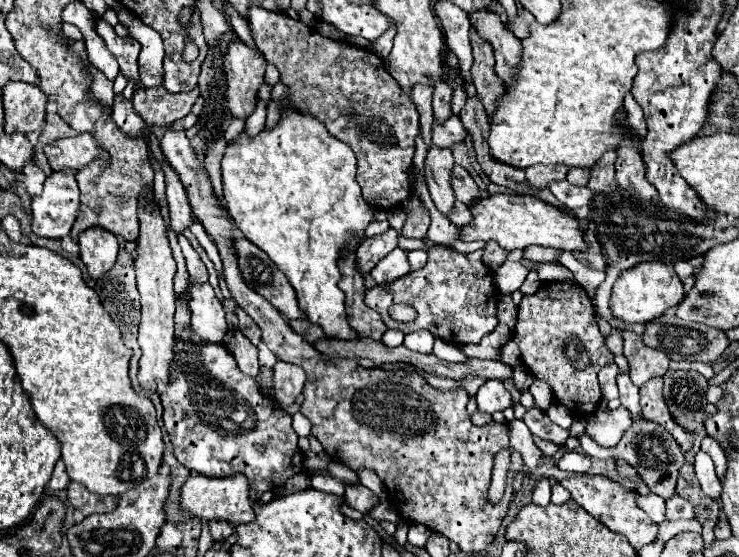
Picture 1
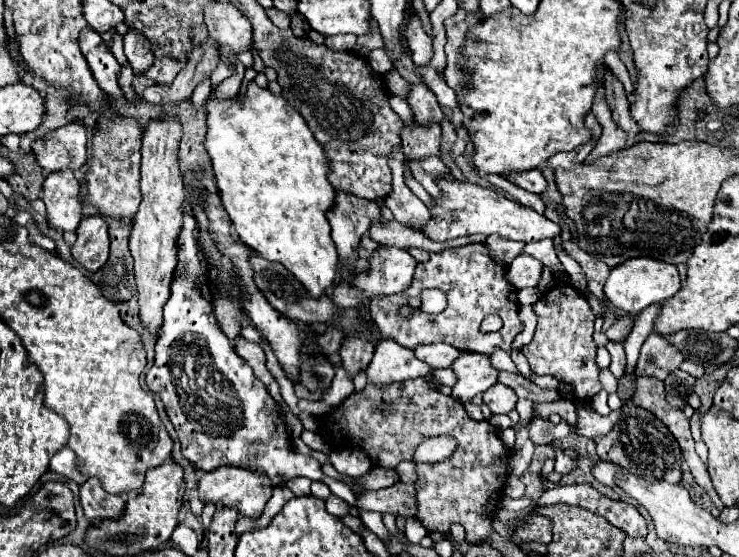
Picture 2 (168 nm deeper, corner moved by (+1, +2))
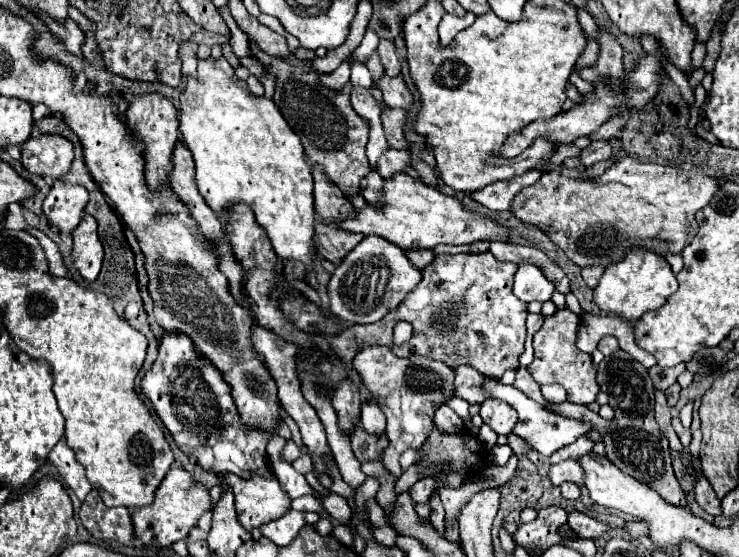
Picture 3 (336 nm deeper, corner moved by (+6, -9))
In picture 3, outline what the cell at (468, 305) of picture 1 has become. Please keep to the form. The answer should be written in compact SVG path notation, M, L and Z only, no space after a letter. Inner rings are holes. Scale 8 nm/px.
M492 252L456 254L456 256L438 254L432 260L432 264L428 264L428 268L422 270L422 282L404 298L406 302L402 302L396 310L388 312L388 316L384 316L384 320L380 320L376 324L348 326L344 332L340 332L340 336L332 338L332 350L336 352L336 356L342 362L350 364L354 360L356 348L360 348L360 344L376 344L376 346L388 346L400 358L408 358L414 354L430 356L434 360L446 362L448 366L468 364L488 378L500 378L508 368L520 366L518 358L520 358L520 352L524 352L524 338L526 338L524 322L528 316L528 304L518 300L512 292L512 280L514 280L516 270L518 270L516 264L494 260ZM400 320L410 322L414 328L414 334L408 342L404 342L402 346L396 346L392 342L392 336L394 336L394 326Z

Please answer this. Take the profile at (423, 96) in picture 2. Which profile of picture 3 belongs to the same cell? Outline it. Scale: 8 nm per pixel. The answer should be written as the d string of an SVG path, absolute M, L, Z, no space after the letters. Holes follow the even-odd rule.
M382 76L378 82L374 82L374 86L382 92L384 96L384 104L390 108L412 108L412 94L408 92L402 76Z

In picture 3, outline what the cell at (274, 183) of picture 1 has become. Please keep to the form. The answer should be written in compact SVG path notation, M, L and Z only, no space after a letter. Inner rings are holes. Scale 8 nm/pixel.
M198 58L198 74L196 76L188 76L186 78L186 86L184 90L180 92L180 132L182 132L182 140L184 144L190 148L192 156L194 156L194 162L196 162L196 186L200 190L200 194L204 196L204 200L208 202L208 206L218 214L220 220L224 220L224 210L232 204L232 202L244 202L248 204L252 210L254 210L254 216L256 216L256 222L266 230L272 246L274 246L274 252L278 254L280 260L298 260L298 262L304 262L308 268L312 268L312 256L310 252L314 250L314 240L312 240L312 234L314 234L314 198L312 198L312 174L310 174L310 164L306 162L306 156L304 156L304 148L298 140L298 136L292 132L292 128L288 126L288 122L284 120L284 116L280 114L280 110L276 108L276 104L272 100L268 100L266 96L258 98L254 96L246 82L240 80L236 74L234 74L234 68L228 64L226 58L206 58L206 60L200 60Z

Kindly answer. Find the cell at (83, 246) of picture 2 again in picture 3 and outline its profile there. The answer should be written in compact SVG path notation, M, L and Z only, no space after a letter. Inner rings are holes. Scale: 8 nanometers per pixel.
M86 214L72 232L72 236L74 236L74 250L72 250L74 266L80 270L84 280L94 282L100 272L104 256L102 242L98 240L96 234L96 220L90 214Z

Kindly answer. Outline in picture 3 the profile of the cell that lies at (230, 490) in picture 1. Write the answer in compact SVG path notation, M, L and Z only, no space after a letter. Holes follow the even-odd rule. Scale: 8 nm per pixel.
M224 474L222 490L230 488L236 496L238 520L246 530L260 528L278 520L290 510L290 496L280 488L276 476L264 478L252 474L248 480L236 474Z

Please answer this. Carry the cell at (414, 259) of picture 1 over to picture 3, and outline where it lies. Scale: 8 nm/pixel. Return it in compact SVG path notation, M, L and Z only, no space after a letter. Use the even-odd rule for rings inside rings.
M420 250L420 252L406 252L406 256L410 258L412 264L416 264L416 268L422 270L422 268L426 268L432 262L434 252L432 250Z

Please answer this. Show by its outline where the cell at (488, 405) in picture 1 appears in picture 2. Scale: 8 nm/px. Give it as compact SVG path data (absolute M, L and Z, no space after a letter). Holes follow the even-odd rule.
M497 383L483 393L483 403L491 409L491 413L509 413L517 403L517 395L507 385Z

